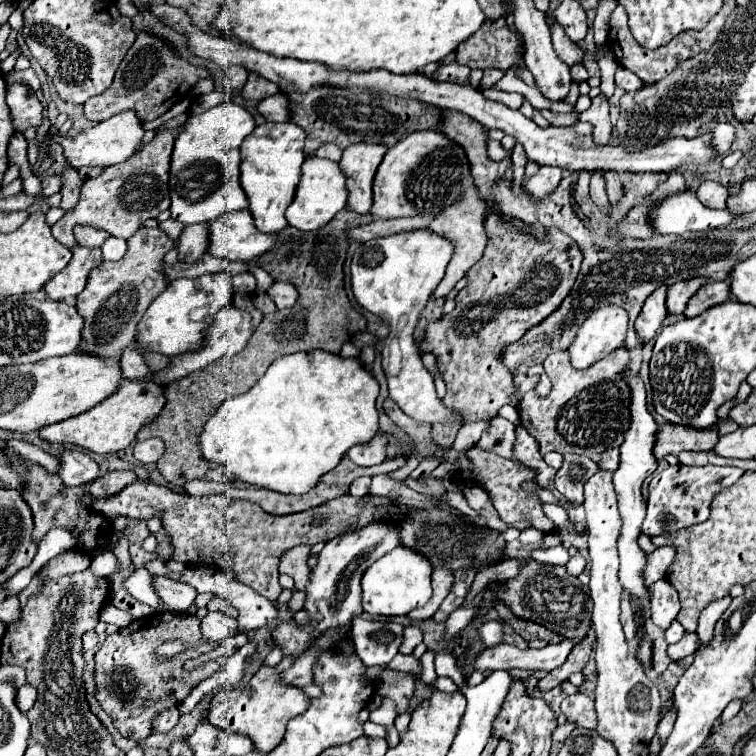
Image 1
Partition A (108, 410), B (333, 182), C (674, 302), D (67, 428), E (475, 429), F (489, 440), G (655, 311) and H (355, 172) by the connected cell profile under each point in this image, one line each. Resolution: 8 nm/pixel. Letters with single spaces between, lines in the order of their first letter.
A D
B
C
E
F
G
H

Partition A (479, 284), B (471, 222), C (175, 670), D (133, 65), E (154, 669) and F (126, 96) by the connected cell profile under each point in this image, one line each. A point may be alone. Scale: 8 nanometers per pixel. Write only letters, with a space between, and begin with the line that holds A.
A
B
C E
D F

